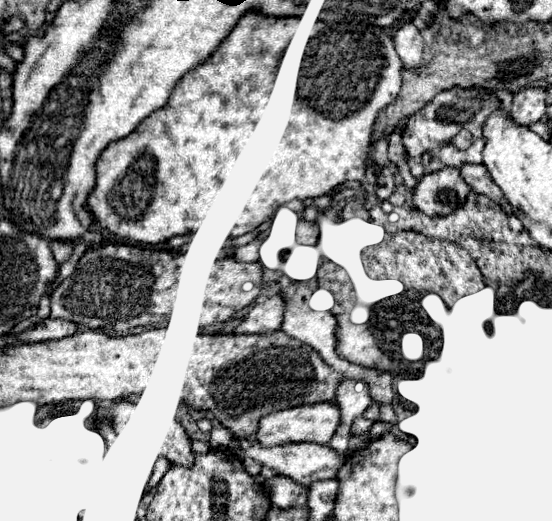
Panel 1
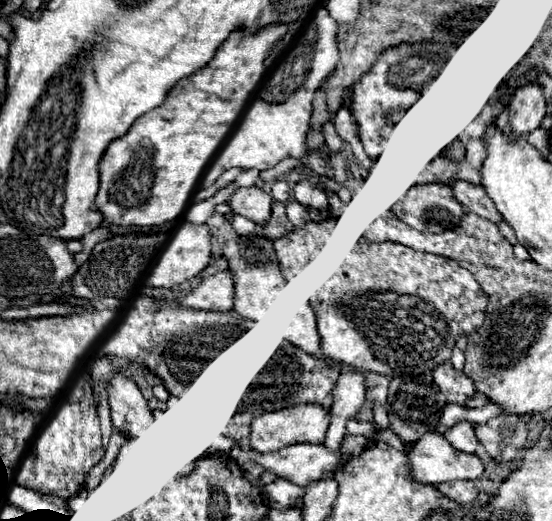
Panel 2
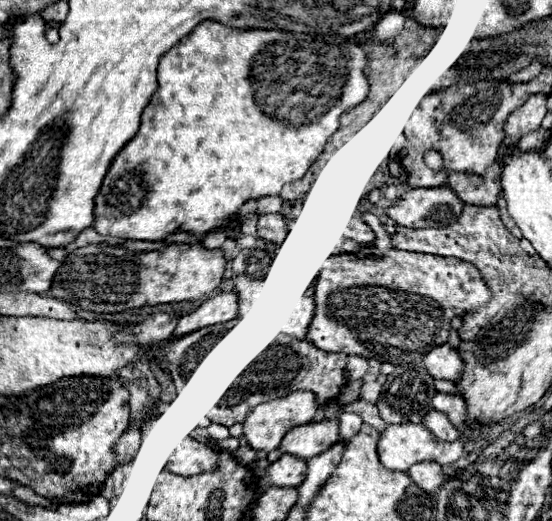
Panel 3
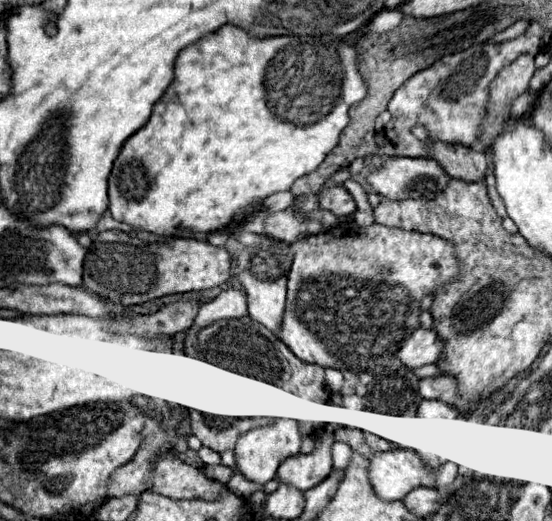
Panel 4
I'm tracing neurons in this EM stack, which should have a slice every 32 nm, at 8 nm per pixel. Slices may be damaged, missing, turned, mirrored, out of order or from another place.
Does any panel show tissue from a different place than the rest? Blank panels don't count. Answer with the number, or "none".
none

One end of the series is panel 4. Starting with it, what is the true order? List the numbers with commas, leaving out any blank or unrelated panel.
4, 3, 2, 1

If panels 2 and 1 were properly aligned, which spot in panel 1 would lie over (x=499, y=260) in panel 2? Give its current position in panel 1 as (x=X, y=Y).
(x=495, y=238)

